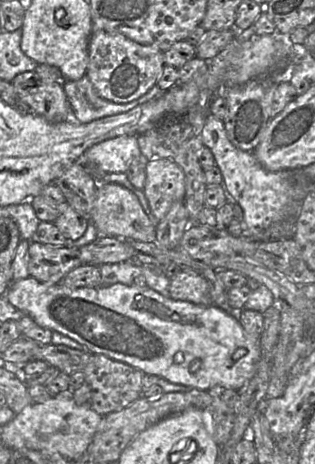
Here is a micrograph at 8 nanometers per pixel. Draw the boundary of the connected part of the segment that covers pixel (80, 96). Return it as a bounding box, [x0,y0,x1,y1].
[63,75,163,123]

